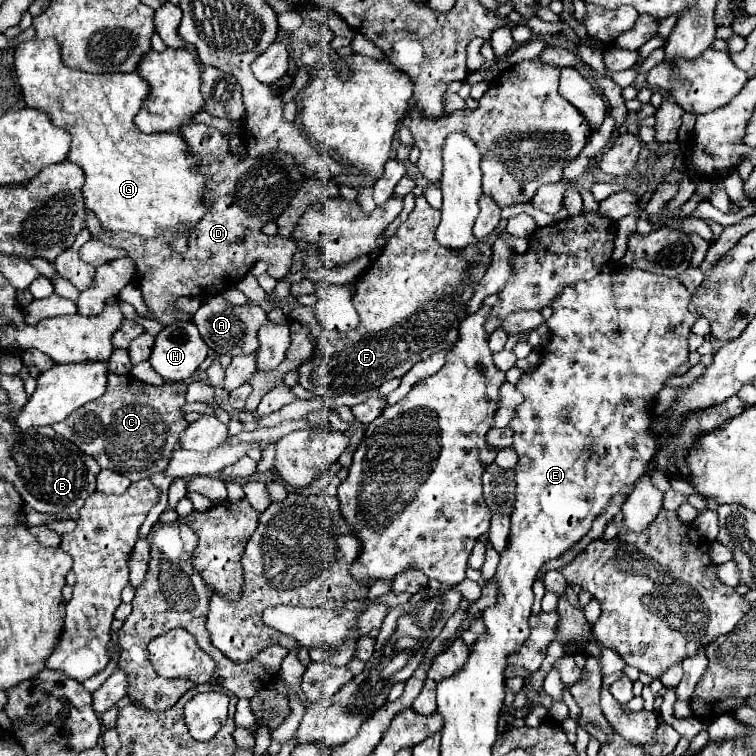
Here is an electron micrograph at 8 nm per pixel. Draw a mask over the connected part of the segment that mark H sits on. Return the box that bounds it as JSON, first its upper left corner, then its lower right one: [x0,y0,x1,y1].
[149,321,207,381]

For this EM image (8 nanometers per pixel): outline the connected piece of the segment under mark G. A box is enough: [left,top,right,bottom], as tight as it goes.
[15,39,207,253]

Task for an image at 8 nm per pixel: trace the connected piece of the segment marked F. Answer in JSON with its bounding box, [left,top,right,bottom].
[297,196,493,397]

